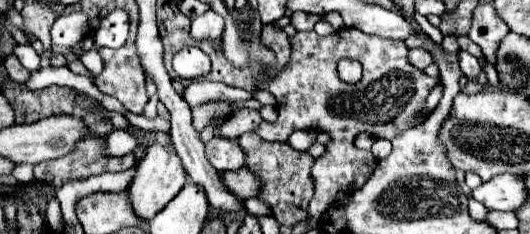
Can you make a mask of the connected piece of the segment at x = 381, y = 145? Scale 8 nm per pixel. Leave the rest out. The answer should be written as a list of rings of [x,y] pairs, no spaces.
[[[376,139],[371,152],[377,160],[386,158],[392,150],[392,144],[389,140],[386,139]]]

